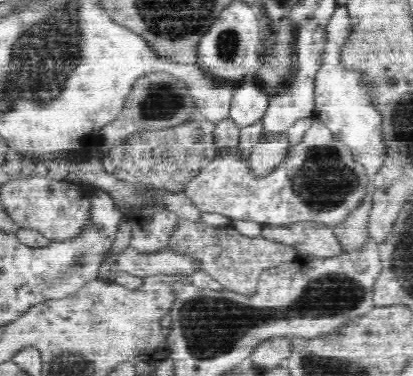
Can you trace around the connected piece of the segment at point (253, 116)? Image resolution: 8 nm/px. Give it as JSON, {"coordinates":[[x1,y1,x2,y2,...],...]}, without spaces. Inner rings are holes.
{"coordinates":[[250,77,244,78,235,88,230,103,230,117,237,125,245,127,264,116,269,99,270,93,263,86,257,86]]}

